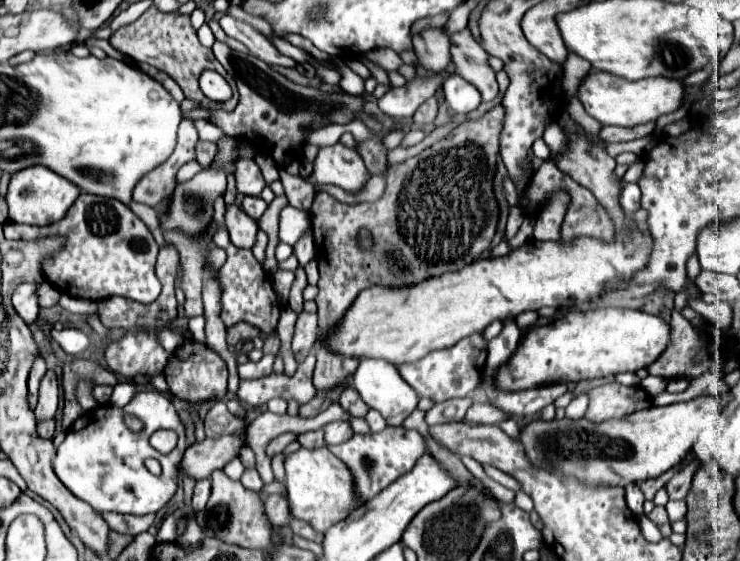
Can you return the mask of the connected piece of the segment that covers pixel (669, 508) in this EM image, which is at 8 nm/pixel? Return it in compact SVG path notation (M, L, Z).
M668 501L665 509L667 513L669 513L669 519L671 519L671 521L683 519L688 511L687 503L685 503L685 501Z

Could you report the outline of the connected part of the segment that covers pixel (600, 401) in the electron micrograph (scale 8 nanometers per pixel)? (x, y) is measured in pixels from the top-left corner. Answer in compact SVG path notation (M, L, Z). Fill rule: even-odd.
M613 381L589 391L589 409L585 417L593 423L603 423L649 407L651 397L641 387L625 387Z

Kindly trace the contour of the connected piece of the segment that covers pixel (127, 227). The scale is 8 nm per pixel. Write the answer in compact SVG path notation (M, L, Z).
M81 193L67 215L51 225L19 225L7 221L3 225L7 239L37 241L45 237L63 237L65 247L43 259L45 279L65 295L89 301L121 295L139 303L153 303L161 293L161 283L155 275L159 247L147 225L117 199Z

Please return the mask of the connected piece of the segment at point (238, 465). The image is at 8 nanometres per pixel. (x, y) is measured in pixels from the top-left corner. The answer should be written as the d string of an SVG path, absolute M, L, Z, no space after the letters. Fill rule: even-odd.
M235 459L235 461L231 461L231 465L225 467L225 475L227 475L229 479L233 479L233 481L239 481L243 473L245 473L245 467L243 467L241 459Z

